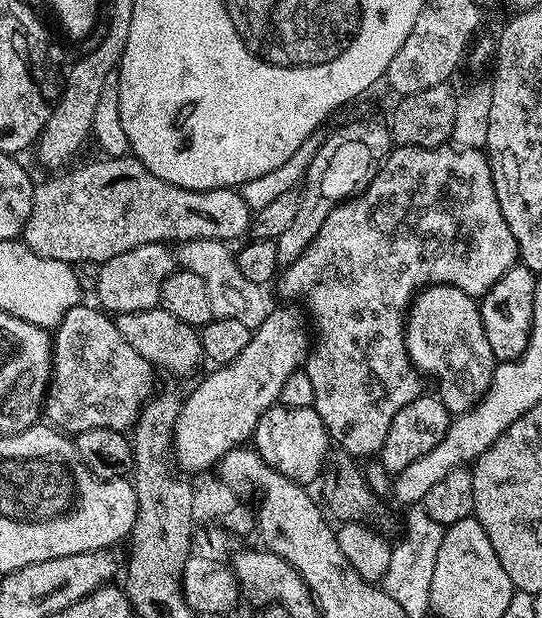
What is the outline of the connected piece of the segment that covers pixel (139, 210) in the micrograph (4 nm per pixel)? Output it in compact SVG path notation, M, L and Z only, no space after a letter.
M127 156L124 158L107 158L99 157L99 162L90 162L87 166L82 166L79 170L70 168L61 176L50 176L47 182L39 181L34 188L32 196L32 212L28 216L28 220L24 224L20 235L21 241L26 243L27 248L32 252L36 252L40 256L48 256L52 260L60 260L73 264L76 261L92 261L97 264L107 262L112 256L120 256L120 252L128 252L132 248L140 248L140 244L148 244L149 242L165 242L167 244L181 244L190 242L193 238L207 238L208 240L220 240L229 243L230 238L241 239L243 235L249 231L252 221L252 211L245 200L234 188L216 188L215 190L189 190L188 188L180 188L176 184L168 184L168 180L160 180L160 176L152 176L152 172L148 172L148 168L144 168L144 164L136 157Z

